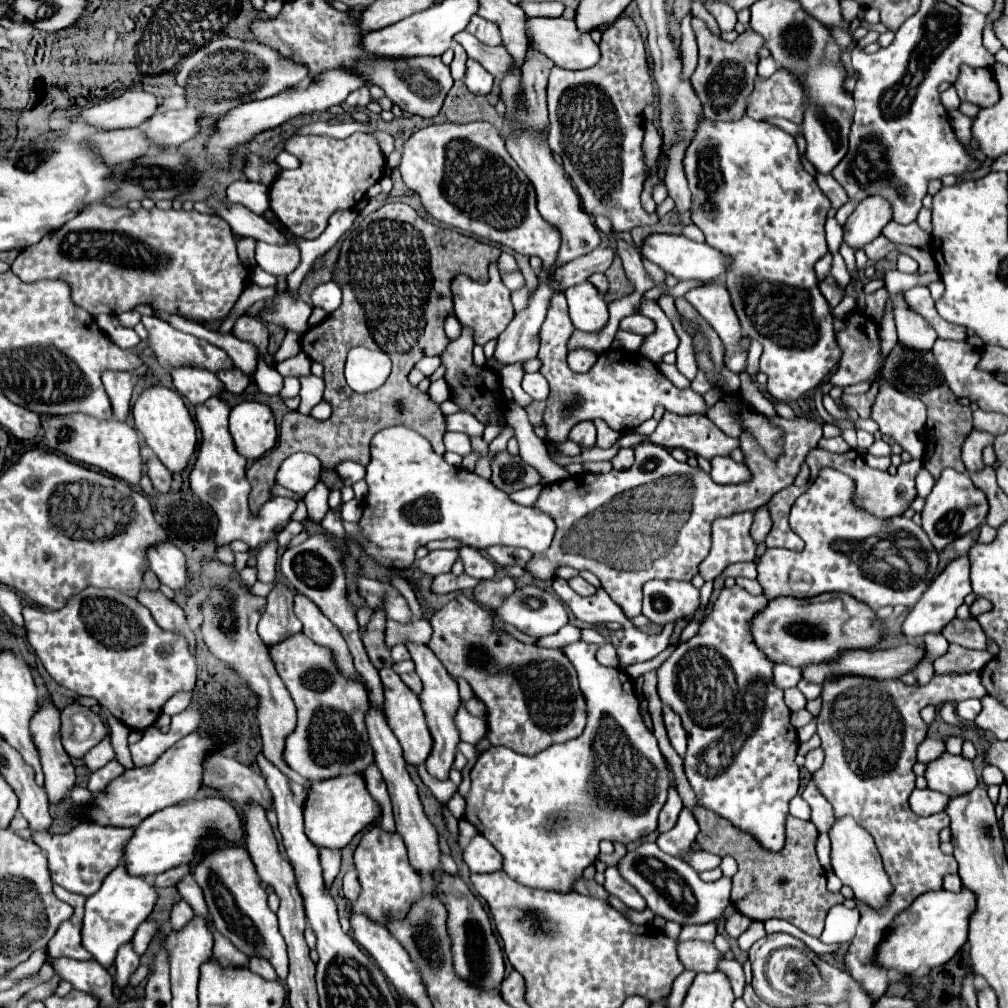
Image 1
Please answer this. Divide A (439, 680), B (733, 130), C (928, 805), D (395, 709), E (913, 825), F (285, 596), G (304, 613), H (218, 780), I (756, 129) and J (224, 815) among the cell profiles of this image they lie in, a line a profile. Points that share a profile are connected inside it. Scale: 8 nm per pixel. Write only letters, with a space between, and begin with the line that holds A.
A
B I
C
D
E
F
G
H
J

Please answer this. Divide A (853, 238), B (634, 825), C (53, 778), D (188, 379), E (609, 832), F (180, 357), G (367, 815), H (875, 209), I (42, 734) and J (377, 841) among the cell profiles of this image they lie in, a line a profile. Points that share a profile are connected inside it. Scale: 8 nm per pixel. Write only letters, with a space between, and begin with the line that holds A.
A H
B E
C I
D
F
G
J

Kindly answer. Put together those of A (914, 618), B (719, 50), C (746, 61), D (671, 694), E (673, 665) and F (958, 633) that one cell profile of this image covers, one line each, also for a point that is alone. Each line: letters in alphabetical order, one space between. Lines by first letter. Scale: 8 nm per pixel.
A
B C
D E
F

